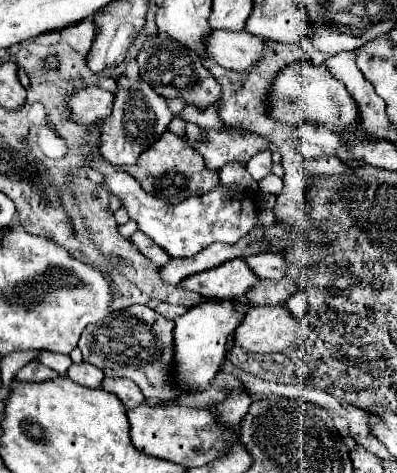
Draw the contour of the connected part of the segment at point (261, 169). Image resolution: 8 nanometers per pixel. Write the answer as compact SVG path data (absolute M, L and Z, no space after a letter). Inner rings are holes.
M259 152L257 156L253 156L249 162L247 162L247 172L253 176L253 178L263 178L265 174L271 172L271 152Z

